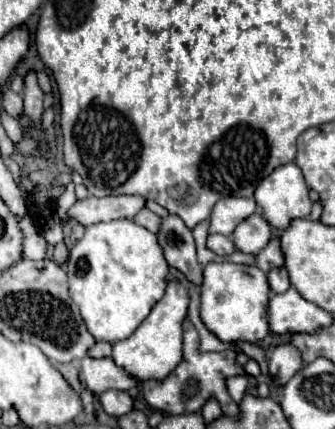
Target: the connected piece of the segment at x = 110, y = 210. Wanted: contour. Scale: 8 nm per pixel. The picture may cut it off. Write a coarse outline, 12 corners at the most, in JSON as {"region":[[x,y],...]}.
{"region":[[139,195],[87,197],[67,211],[83,227],[131,219],[143,209]]}

